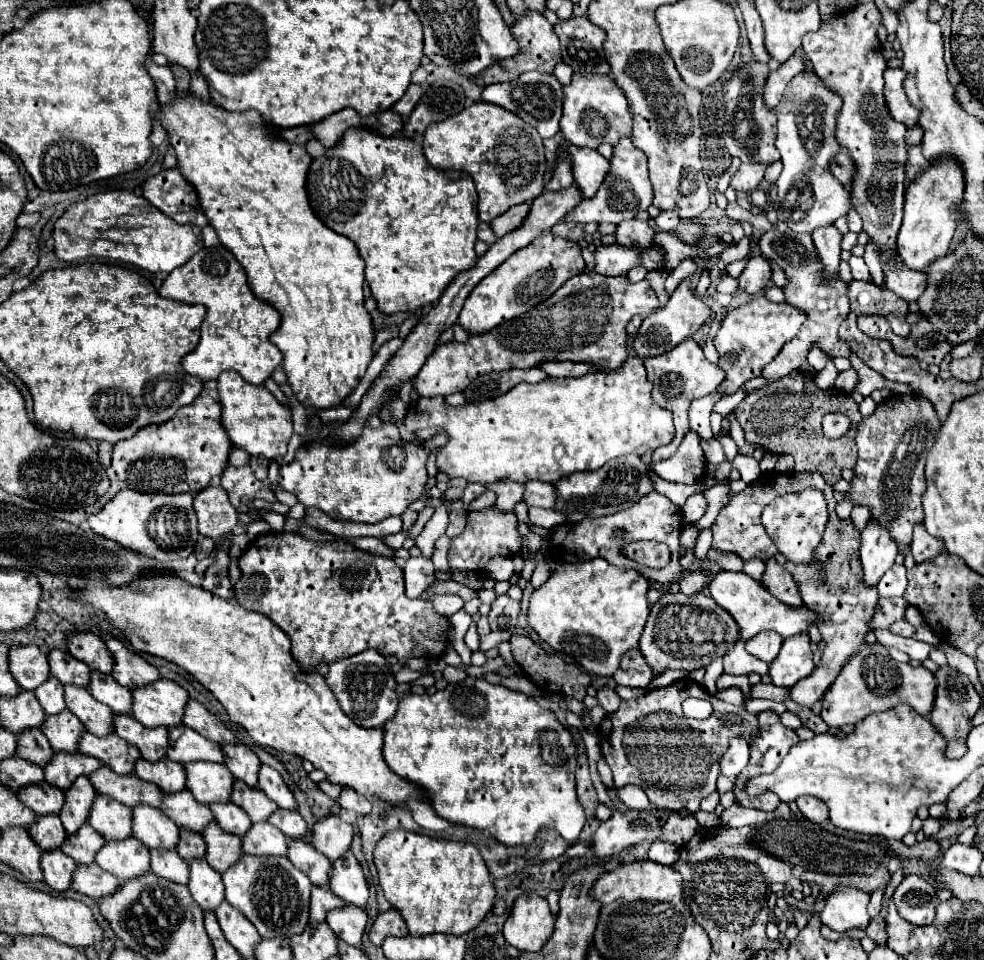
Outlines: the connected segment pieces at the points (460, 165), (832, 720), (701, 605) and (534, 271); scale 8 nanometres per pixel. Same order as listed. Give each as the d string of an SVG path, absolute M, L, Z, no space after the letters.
M473 103L451 119L427 127L423 135L423 153L435 169L471 173L479 193L479 219L487 223L517 203L533 201L543 191L543 173L547 167L543 139L539 139L539 133L515 113L503 111L503 107L491 103Z
M879 643L863 645L861 651L845 663L837 681L833 681L833 685L827 689L821 717L829 727L841 727L847 723L855 725L871 713L889 711L897 705L909 705L919 715L927 717L935 703L935 689L937 679L923 665L911 667L909 663L899 663Z
M663 593L661 599L651 607L645 631L639 641L639 649L643 651L647 663L651 663L653 671L693 671L699 667L707 667L717 657L723 657L739 639L739 625L735 623L735 619L715 601L711 601L709 595Z
M545 231L527 247L515 251L515 255L505 259L469 293L469 299L465 301L457 323L469 335L489 333L491 327L497 327L499 323L511 321L533 309L539 301L553 295L555 289L559 289L569 277L581 273L583 269L585 261L581 259L579 245L559 235L551 235L551 231Z

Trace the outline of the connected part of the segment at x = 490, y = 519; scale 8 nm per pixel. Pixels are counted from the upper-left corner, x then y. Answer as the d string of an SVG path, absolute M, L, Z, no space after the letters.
M487 507L483 511L471 511L467 515L467 527L465 531L451 539L449 547L449 557L451 557L451 567L459 571L481 571L485 569L485 563L495 557L495 555L515 555L523 547L523 539L517 529L519 521L515 513L499 511L497 507Z

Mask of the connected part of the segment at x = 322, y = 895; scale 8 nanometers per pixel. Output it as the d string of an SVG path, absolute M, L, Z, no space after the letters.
M313 887L311 891L311 927L319 927L325 923L325 917L331 909L341 909L343 899L339 899L333 891L323 887Z

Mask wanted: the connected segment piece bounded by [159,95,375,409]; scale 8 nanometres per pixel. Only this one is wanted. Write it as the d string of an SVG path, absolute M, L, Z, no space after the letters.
M189 95L187 99L179 99L175 97L175 101L167 107L161 107L159 109L161 115L163 115L163 125L167 129L167 135L169 135L169 141L177 153L177 159L179 159L179 171L183 173L183 177L187 181L191 181L197 189L197 195L201 199L201 207L203 207L203 213L209 217L211 221L211 227L215 227L217 235L219 235L219 241L237 257L237 261L243 265L245 273L247 273L247 279L249 279L249 287L253 289L253 293L275 305L275 309L283 315L283 321L279 325L279 329L271 335L271 341L281 349L283 353L283 369L285 369L285 375L287 375L287 383L295 395L295 399L305 405L305 407L313 407L313 409L333 409L333 407L341 407L345 405L345 399L355 391L355 387L359 385L361 377L365 375L371 359L373 359L373 339L375 339L375 329L373 329L373 323L371 323L371 315L367 313L367 309L363 307L363 281L365 281L365 275L363 275L363 267L365 263L361 261L359 253L355 251L355 245L331 231L329 227L325 227L321 223L321 219L315 217L315 213L311 211L309 207L309 201L307 201L307 191L305 191L305 177L307 177L307 169L309 169L309 163L311 163L311 157L307 155L305 147L303 145L291 145L291 143L285 143L285 141L279 141L277 137L277 129L273 127L267 127L263 123L255 123L255 111L247 111L247 113L231 113L231 111L223 111L221 107L213 105L213 103L203 103L199 101L197 97Z

